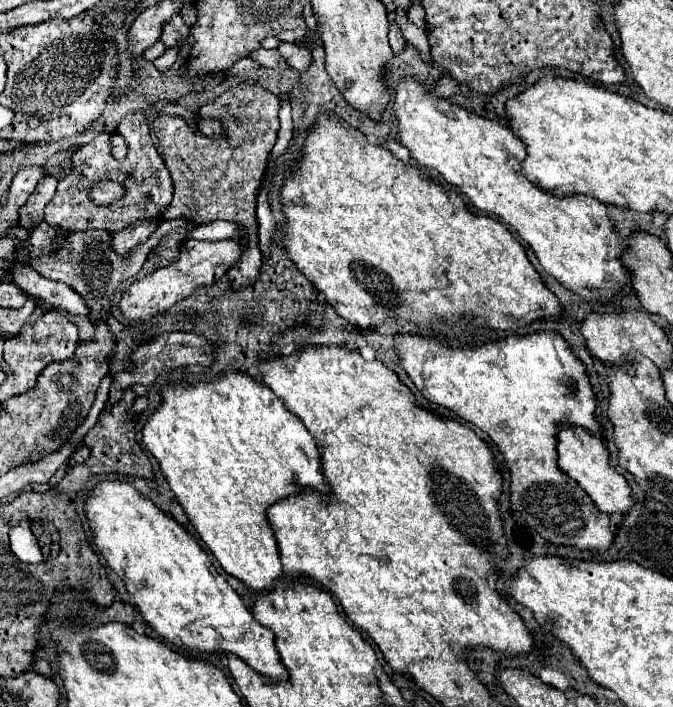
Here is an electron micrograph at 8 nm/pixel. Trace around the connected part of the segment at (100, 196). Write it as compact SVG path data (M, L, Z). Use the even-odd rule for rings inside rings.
M101 182L101 184L95 186L95 190L91 190L89 196L91 196L97 204L107 206L107 204L111 204L111 202L115 202L117 198L123 196L123 186L117 184L117 182Z

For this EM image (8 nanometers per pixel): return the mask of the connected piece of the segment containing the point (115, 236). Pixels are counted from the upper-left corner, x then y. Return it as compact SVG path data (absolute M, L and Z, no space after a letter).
M139 220L119 232L111 232L111 244L113 250L119 254L127 254L131 248L143 244L157 228L155 220Z

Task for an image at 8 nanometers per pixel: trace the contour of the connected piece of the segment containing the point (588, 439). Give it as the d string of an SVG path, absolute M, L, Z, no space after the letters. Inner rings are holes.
M563 426L559 430L559 468L569 474L573 480L579 482L579 486L589 494L589 498L595 502L595 506L601 512L607 514L627 514L635 500L631 496L629 482L609 464L609 452L603 446L599 436L589 434L585 428L579 426Z

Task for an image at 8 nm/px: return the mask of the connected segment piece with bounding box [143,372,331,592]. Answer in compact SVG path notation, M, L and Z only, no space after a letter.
M241 372L223 374L207 384L165 386L163 402L143 428L143 442L161 464L163 476L175 492L177 502L221 568L253 592L269 588L269 584L283 574L277 540L267 520L267 508L305 490L317 490L323 496L331 494L321 472L321 454L303 422L291 414L283 400L265 384Z

